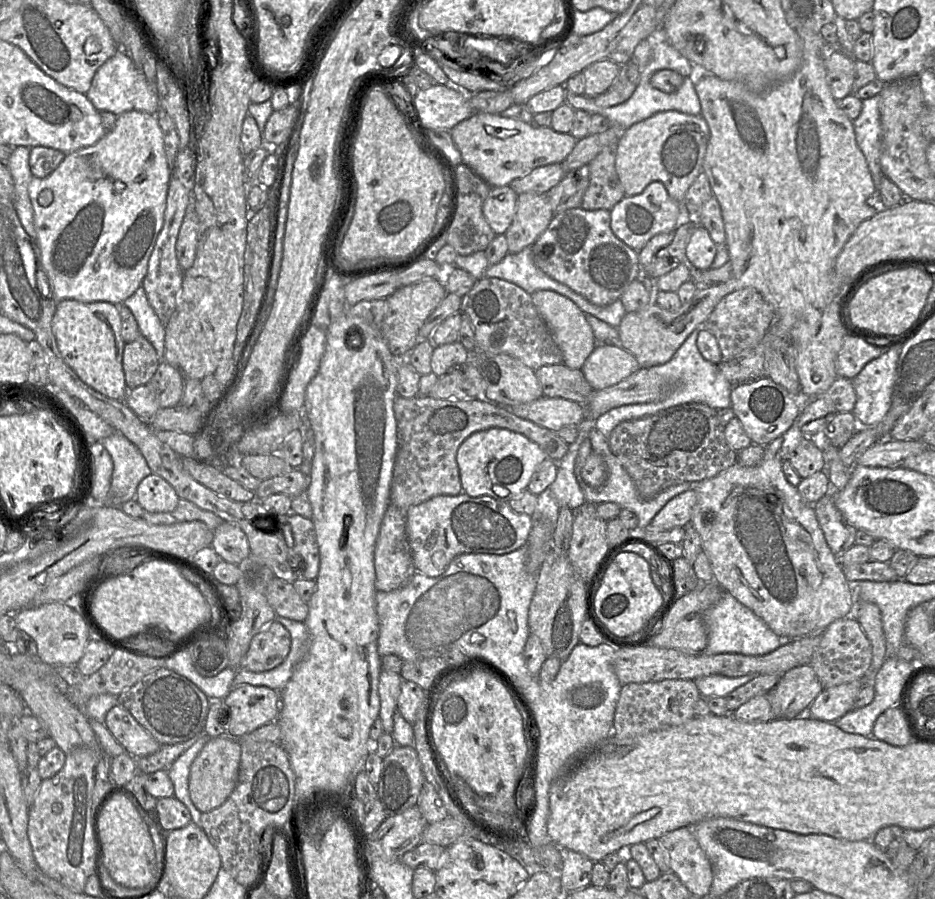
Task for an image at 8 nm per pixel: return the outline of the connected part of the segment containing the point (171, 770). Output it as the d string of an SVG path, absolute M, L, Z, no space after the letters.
M201 737L194 745L181 754L168 768L167 772L174 786L174 797L184 805L189 802L190 766L204 747L208 737Z

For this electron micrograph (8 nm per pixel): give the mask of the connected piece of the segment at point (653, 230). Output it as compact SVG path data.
M651 182L642 193L625 196L611 210L611 230L626 245L640 251L657 234L673 232L683 219L683 204L673 200L663 183Z

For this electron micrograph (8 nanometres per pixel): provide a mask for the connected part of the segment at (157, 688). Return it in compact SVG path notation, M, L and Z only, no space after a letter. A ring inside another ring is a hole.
M165 667L146 674L118 695L118 705L128 710L161 745L176 744L204 732L209 698L186 677Z

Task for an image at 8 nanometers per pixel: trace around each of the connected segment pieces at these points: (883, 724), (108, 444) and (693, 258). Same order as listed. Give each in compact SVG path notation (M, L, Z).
M897 706L888 708L877 718L872 737L897 747L912 743L903 715Z
M114 431L99 441L112 458L113 473L109 501L94 504L112 504L121 507L125 502L135 499L139 483L152 471L138 447L123 434Z
M698 225L686 247L686 262L692 269L707 270L711 268L715 255L715 242L708 230Z

